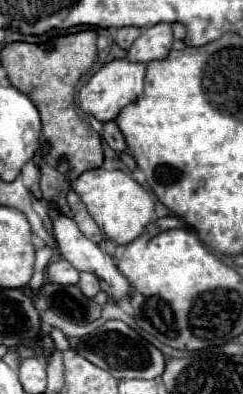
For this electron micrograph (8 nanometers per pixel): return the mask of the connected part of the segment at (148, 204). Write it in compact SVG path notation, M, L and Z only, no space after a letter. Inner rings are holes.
M103 167L85 171L73 181L73 191L87 205L89 215L97 221L103 233L117 245L127 245L133 239L137 239L155 213L155 203L151 195L143 191L143 187L123 171L107 171Z

